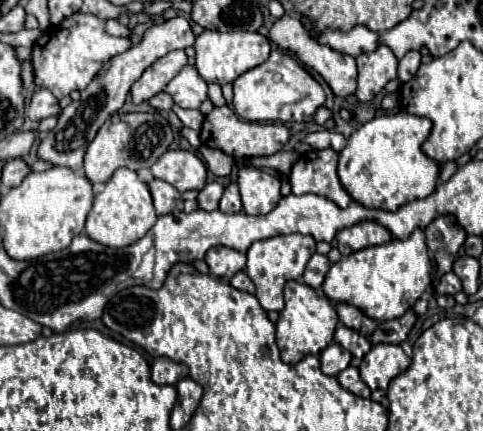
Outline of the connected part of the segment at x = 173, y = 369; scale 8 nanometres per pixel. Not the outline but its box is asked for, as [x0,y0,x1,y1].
[152,358,190,386]

